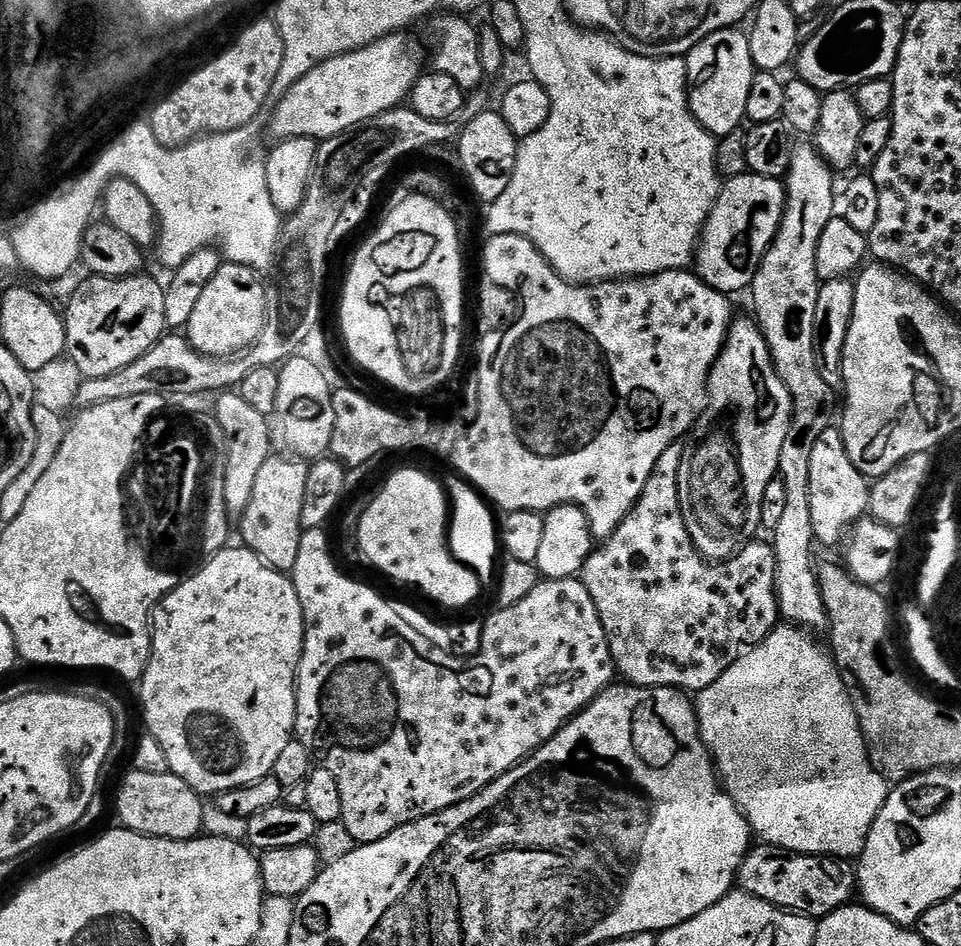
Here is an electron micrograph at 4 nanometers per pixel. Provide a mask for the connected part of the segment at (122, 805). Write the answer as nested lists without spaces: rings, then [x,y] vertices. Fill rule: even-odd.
[[[135,770],[129,773],[116,792],[116,812],[120,815],[119,823],[123,827],[143,836],[163,840],[194,840],[205,831],[205,801],[185,780],[170,770],[162,774],[146,774]]]

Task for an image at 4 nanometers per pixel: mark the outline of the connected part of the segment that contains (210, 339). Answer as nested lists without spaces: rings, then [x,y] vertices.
[[[221,263],[218,274],[210,278],[210,286],[202,290],[194,314],[186,329],[188,341],[204,355],[229,356],[240,352],[260,337],[264,315],[268,313],[266,284],[261,273],[241,264]]]

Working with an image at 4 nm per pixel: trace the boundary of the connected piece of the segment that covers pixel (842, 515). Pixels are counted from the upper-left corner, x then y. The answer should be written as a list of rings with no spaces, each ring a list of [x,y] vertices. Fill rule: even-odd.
[[[830,426],[819,436],[814,451],[810,454],[810,518],[814,522],[814,534],[817,541],[823,544],[836,544],[847,537],[851,527],[865,515],[870,508],[870,480],[862,475],[850,462],[841,429]]]

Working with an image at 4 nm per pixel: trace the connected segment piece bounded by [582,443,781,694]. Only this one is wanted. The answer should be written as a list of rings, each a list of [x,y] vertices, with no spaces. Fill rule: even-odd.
[[[679,443],[672,444],[662,454],[662,458],[658,458],[658,466],[654,466],[642,494],[630,510],[630,514],[626,514],[626,518],[622,518],[622,522],[614,530],[614,534],[610,534],[608,539],[599,546],[593,547],[590,558],[586,558],[582,579],[586,590],[590,590],[590,598],[594,598],[594,606],[598,606],[598,614],[602,618],[608,641],[612,647],[612,662],[616,666],[617,673],[627,683],[637,684],[639,688],[675,688],[688,694],[698,694],[702,690],[706,690],[706,686],[718,682],[718,678],[722,678],[722,674],[726,674],[728,667],[734,662],[738,662],[738,658],[746,655],[751,648],[758,647],[778,627],[781,615],[780,604],[776,600],[776,552],[771,543],[749,542],[729,560],[717,563],[715,566],[705,560],[694,546],[694,542],[686,530],[686,522],[682,518],[678,486],[676,485],[680,462],[684,459],[685,454],[685,449],[680,447]]]

